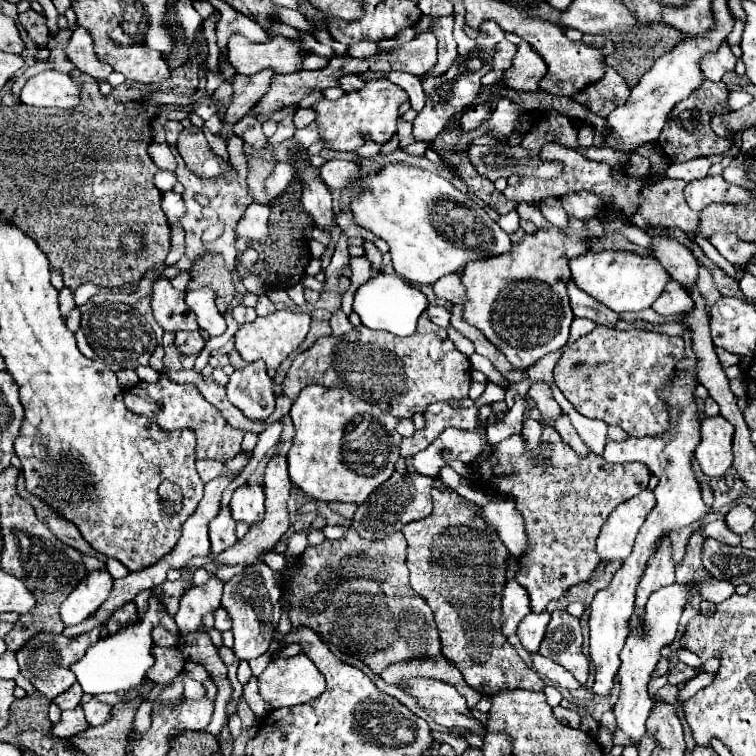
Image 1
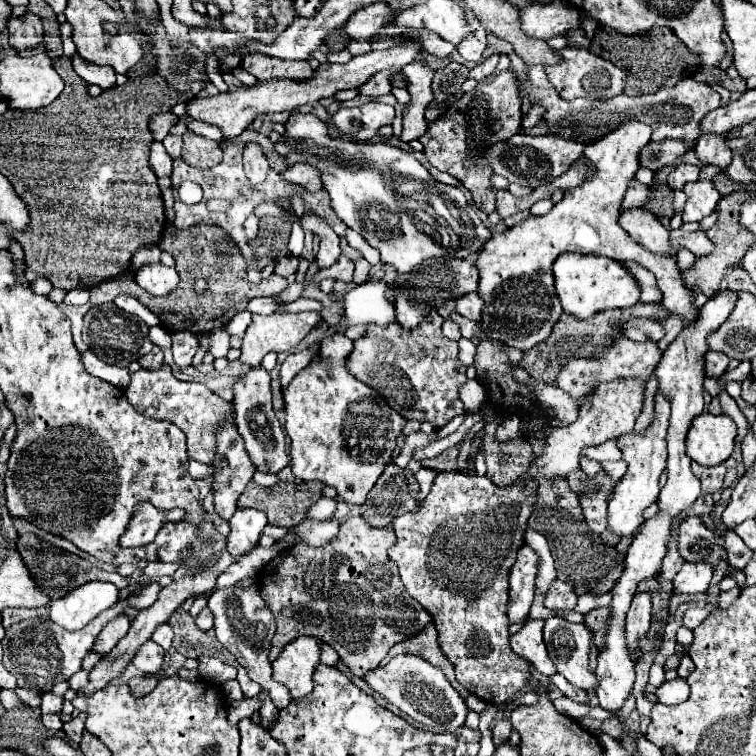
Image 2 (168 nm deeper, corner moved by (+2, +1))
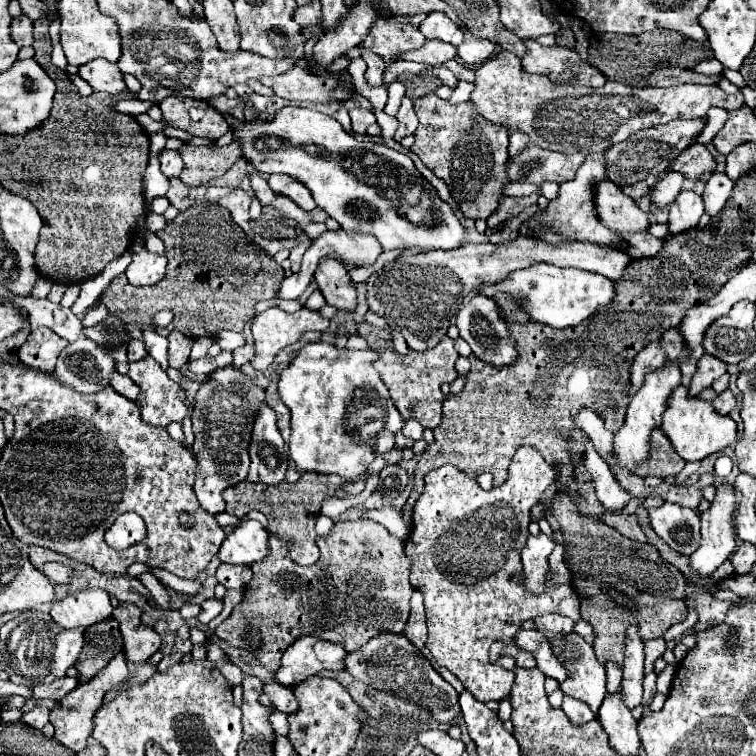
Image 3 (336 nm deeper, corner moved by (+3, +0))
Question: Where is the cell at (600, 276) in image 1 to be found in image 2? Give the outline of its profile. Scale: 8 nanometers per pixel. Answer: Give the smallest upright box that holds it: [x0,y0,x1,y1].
[552,253,640,319]

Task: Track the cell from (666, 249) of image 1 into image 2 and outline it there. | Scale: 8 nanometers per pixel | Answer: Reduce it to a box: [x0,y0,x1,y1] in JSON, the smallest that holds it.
[620,209,676,259]

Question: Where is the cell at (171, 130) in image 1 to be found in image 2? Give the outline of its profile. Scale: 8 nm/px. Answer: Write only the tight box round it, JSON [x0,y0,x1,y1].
[164,133,182,157]

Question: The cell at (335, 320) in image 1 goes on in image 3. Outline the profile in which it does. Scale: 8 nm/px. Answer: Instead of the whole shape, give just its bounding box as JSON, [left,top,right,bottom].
[279,342,405,478]

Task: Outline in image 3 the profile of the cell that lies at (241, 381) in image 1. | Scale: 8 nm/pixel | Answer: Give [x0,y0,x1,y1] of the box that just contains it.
[249,404,289,484]

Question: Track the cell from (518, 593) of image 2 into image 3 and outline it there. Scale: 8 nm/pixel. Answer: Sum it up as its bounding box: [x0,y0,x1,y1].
[521,534,555,592]

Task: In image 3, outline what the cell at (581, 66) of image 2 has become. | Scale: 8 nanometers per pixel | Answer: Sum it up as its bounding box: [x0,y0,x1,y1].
[521,40,605,88]

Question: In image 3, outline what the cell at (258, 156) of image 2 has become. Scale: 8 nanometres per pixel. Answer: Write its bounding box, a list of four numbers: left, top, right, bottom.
[251,174,275,206]

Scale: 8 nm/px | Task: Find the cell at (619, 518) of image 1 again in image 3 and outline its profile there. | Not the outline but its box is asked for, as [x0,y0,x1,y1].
[613,360,681,474]

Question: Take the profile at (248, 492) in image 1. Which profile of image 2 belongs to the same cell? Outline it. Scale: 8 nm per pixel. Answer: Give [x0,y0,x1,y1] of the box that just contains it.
[228,509,266,557]

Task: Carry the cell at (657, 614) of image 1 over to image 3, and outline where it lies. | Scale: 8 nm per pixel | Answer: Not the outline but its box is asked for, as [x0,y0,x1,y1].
[691,482,737,576]

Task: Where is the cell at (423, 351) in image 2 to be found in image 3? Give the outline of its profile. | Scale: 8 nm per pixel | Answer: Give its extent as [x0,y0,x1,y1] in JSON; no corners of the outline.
[373,336,459,430]

